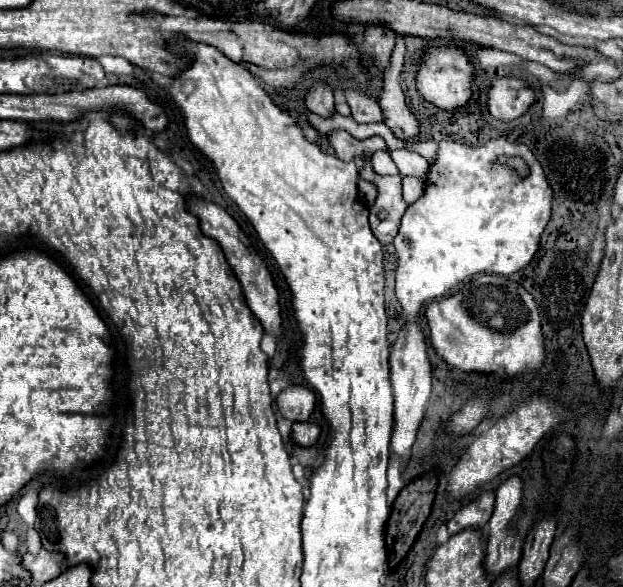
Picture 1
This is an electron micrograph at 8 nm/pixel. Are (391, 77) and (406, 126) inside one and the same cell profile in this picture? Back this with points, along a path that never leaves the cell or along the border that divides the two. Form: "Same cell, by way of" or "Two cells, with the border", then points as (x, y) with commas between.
Same cell, by way of (398, 102)

